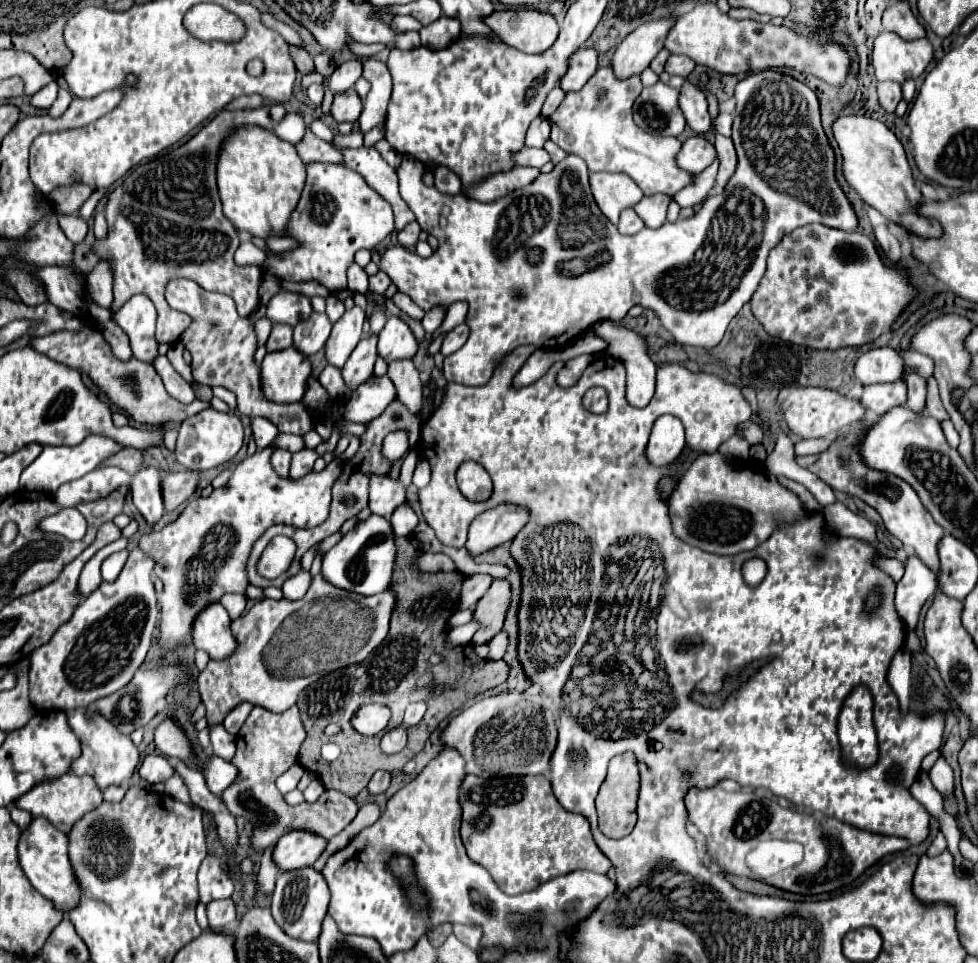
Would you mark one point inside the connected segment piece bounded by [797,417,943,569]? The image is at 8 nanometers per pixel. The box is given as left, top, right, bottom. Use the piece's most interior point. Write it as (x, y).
(841, 467)

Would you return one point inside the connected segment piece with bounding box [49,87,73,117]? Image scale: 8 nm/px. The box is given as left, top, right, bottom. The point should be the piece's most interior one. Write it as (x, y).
(64, 98)

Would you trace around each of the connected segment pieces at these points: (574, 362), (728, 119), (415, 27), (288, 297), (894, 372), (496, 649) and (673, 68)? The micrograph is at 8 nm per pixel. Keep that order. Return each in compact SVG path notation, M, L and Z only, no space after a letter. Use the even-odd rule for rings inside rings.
M579 355L579 357L573 357L569 359L563 369L557 373L557 385L561 387L571 387L579 381L579 377L583 375L583 371L587 369L587 365L591 363L591 355Z
M719 113L715 119L713 119L713 127L717 129L717 133L729 137L731 135L731 123L733 123L733 115L731 113Z
M397 15L397 17L393 17L389 27L393 27L391 29L393 33L407 33L407 31L419 31L423 25L409 15Z
M279 291L269 299L265 305L267 317L273 323L299 323L301 319L307 319L309 313L313 311L309 297L301 293L291 293L291 291Z
M891 347L871 349L863 353L855 365L855 377L863 385L873 383L893 383L903 379L905 363L899 351Z
M497 633L487 645L489 645L487 659L501 659L501 655L505 653L505 647L507 647L507 635L505 633Z
M671 55L667 59L667 65L665 65L665 71L667 73L673 73L673 75L681 75L681 77L689 77L689 73L695 69L695 61L685 57L685 55Z

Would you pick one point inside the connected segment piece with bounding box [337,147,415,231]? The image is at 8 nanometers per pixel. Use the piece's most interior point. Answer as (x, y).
(367, 162)

